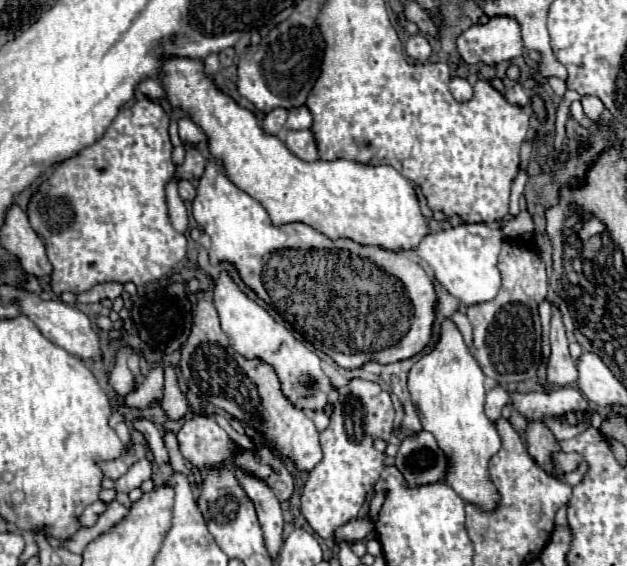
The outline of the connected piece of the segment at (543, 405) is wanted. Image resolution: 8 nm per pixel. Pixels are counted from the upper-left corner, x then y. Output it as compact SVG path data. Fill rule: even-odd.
M564 386L564 388L554 388L550 392L534 390L534 392L528 392L528 394L514 394L512 400L514 400L514 406L522 412L522 416L526 420L534 420L534 418L544 420L558 440L574 438L574 436L578 436L578 434L582 434L584 430L590 428L592 414L588 410L586 398L582 396L582 392L578 388Z

